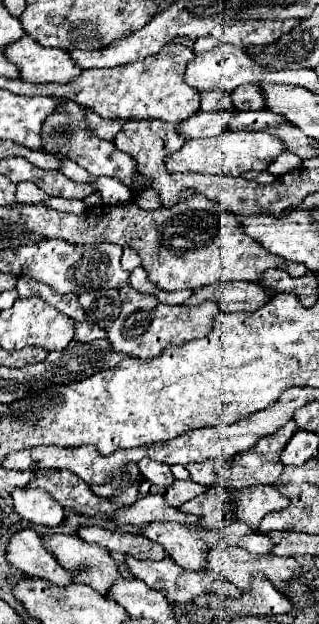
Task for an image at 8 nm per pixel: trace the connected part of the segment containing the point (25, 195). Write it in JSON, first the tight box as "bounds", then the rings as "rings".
{"bounds":[16,182,50,204],"rings":[[[32,182],[16,184],[16,200],[22,204],[44,204],[48,198],[50,196],[44,194],[44,190],[34,186]]]}

